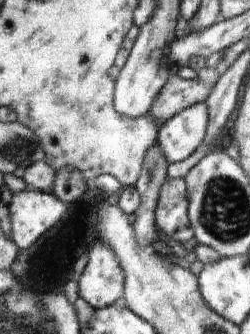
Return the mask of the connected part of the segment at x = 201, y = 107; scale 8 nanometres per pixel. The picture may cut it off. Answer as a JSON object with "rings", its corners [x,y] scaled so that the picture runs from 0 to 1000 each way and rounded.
{"rings":[[[816,302],[732,326],[636,380],[628,428],[680,491],[736,482],[800,440],[832,359],[832,317]]]}

